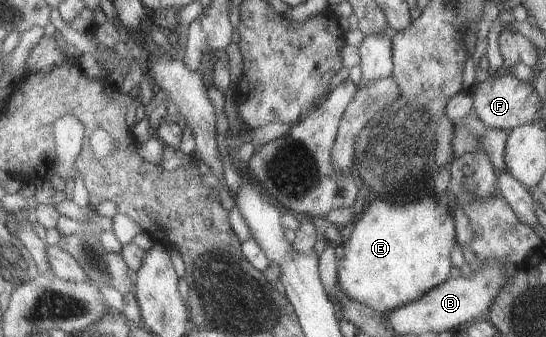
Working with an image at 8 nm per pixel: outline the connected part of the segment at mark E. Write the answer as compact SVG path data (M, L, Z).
M425 192L424 198L406 204L390 204L389 201L369 197L365 203L362 215L352 223L352 227L350 227L350 235L348 235L348 239L342 242L341 245L342 257L337 259L336 265L336 286L338 287L338 290L349 301L364 305L365 307L372 309L375 313L384 315L388 314L390 311L396 310L402 305L406 305L406 303L414 302L418 297L425 295L430 289L437 287L440 283L443 283L449 278L450 269L453 268L449 261L449 254L451 248L456 245L453 217L447 211L446 203L440 204L433 197L431 192Z

